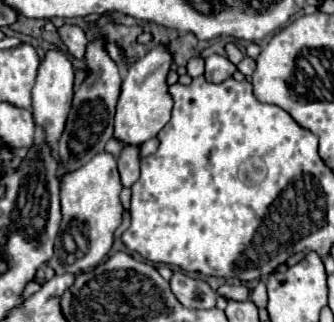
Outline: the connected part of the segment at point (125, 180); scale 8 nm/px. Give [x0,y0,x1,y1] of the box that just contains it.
[119,145,141,187]

